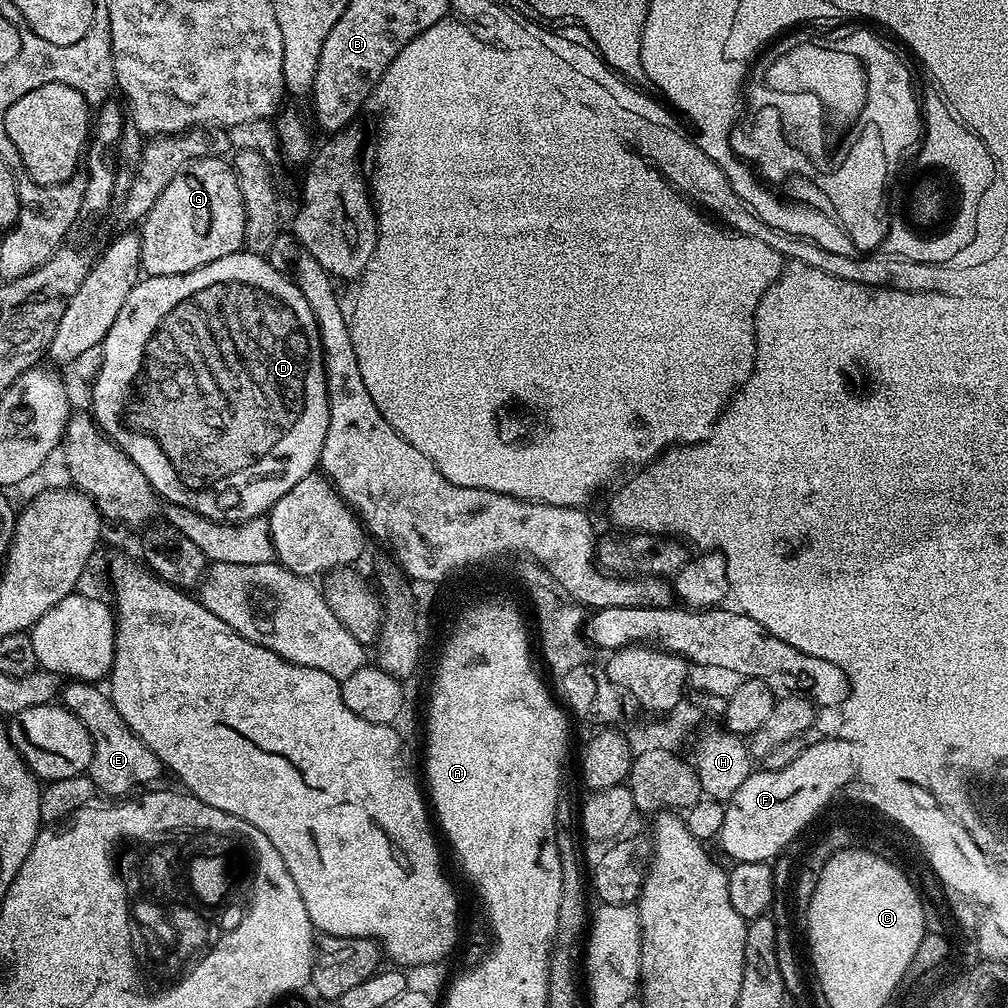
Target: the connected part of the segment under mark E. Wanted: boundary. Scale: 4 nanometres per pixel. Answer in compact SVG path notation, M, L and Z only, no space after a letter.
M74 680L65 683L62 688L63 707L77 716L86 726L92 739L92 766L90 775L101 793L109 792L112 798L120 798L123 792L136 788L139 784L148 784L162 773L160 759L136 737L134 730L118 714L111 695L104 692L95 683L87 680Z

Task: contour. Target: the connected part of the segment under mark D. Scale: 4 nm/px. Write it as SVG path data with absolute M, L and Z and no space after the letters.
M241 250L226 254L226 258L218 258L206 266L198 266L198 270L190 270L186 274L145 275L134 286L134 290L130 290L130 298L126 298L122 310L118 310L118 318L114 318L114 326L110 326L106 334L101 354L101 368L90 384L90 415L101 433L123 450L134 466L142 470L142 474L146 474L157 497L163 498L168 504L189 508L219 524L245 524L247 520L263 517L275 506L278 498L286 494L286 490L294 490L302 478L317 471L322 442L326 442L326 426L330 422L324 355L318 338L318 326L314 310L310 310L306 298L302 298L300 287L282 275L263 255Z

